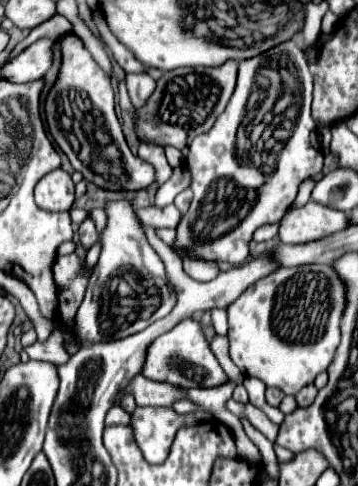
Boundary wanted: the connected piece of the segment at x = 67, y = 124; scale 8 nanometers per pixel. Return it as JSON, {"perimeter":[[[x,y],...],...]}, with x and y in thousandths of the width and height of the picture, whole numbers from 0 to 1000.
{"perimeter":[[[187,68],[170,80],[170,105],[170,150],[126,208],[131,257],[148,286],[193,323],[204,348],[232,356],[243,372],[310,393],[405,389],[433,372],[433,352],[416,335],[377,323],[355,302],[338,253],[316,220],[310,163],[282,146],[282,138],[265,130],[209,68]]]}

